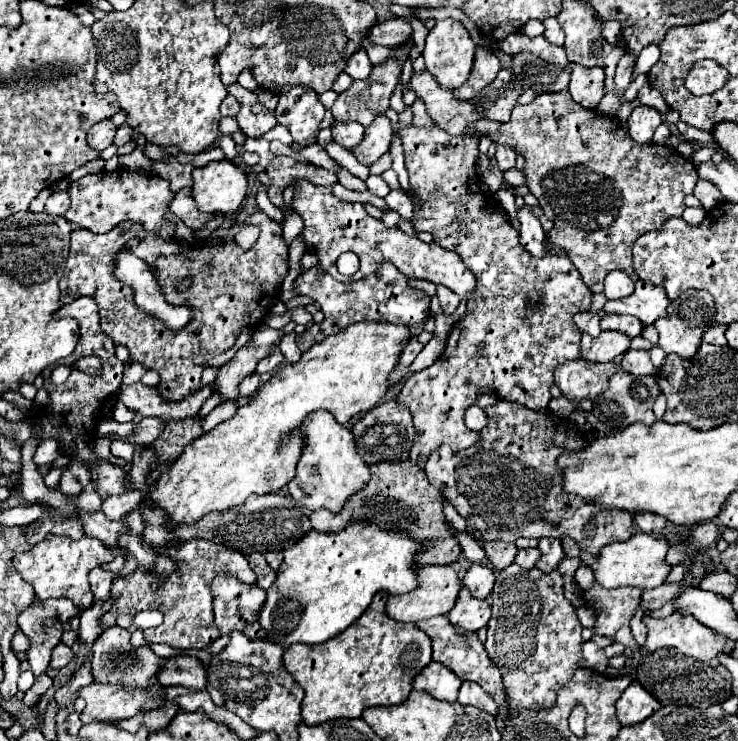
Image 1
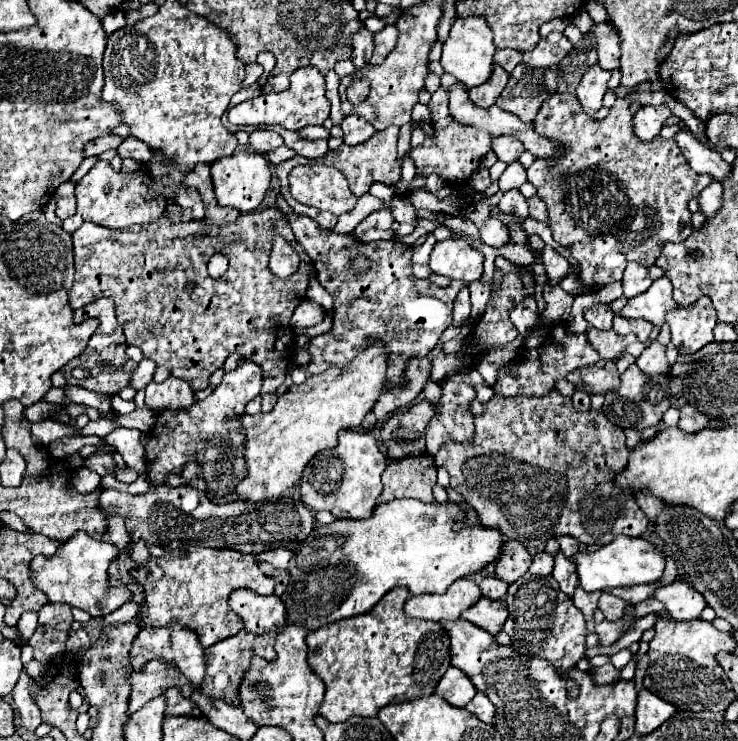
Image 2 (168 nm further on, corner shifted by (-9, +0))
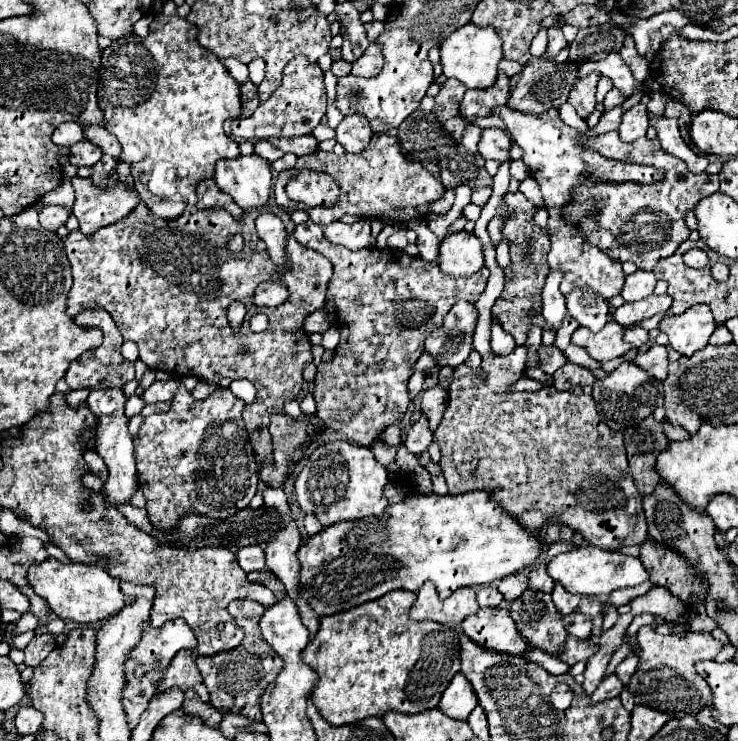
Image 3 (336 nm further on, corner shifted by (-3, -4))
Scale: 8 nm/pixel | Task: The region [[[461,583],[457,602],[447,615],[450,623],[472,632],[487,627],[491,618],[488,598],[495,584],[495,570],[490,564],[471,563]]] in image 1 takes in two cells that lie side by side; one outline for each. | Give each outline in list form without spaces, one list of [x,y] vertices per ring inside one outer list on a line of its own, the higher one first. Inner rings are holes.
[[[471,563],[461,583],[474,598],[488,599],[495,584],[495,570],[490,564]]]
[[[465,586],[460,587],[457,602],[447,615],[450,623],[467,631],[485,628],[491,618],[491,603],[488,599],[471,596]]]

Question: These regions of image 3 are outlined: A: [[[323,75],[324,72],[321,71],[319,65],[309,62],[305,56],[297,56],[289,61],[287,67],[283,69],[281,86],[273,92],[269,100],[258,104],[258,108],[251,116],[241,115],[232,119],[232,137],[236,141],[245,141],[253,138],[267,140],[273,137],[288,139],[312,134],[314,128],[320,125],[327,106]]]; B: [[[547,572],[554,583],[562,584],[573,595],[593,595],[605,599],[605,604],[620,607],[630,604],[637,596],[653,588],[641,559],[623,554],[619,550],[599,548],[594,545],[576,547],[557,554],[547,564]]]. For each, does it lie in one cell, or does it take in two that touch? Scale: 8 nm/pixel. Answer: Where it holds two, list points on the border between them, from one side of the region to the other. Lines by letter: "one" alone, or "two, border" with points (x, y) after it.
A: one
B: two, border (649, 581), (646, 580), (636, 585), (617, 589), (604, 598)

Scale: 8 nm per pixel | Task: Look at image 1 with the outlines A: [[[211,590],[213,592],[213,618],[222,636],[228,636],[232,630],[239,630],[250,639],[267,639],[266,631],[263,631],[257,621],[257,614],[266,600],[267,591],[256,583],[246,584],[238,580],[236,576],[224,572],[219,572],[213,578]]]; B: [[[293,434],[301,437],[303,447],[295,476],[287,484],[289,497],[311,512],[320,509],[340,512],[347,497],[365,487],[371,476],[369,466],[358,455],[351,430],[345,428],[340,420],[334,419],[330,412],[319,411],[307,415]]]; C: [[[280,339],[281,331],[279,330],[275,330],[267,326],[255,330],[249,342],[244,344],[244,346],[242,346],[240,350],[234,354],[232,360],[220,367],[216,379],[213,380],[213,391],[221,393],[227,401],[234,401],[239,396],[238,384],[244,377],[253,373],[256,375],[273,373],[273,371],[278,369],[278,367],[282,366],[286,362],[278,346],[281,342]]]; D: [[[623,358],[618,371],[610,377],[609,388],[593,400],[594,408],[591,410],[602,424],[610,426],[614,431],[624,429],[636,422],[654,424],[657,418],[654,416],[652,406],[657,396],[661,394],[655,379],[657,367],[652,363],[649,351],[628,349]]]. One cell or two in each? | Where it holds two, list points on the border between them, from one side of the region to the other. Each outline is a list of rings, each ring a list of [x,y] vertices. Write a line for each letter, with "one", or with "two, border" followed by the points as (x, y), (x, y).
A: one
B: one
C: two, border (278, 346), (274, 347), (255, 366), (254, 372)
D: two, border (620, 367), (635, 375), (652, 375), (654, 377)

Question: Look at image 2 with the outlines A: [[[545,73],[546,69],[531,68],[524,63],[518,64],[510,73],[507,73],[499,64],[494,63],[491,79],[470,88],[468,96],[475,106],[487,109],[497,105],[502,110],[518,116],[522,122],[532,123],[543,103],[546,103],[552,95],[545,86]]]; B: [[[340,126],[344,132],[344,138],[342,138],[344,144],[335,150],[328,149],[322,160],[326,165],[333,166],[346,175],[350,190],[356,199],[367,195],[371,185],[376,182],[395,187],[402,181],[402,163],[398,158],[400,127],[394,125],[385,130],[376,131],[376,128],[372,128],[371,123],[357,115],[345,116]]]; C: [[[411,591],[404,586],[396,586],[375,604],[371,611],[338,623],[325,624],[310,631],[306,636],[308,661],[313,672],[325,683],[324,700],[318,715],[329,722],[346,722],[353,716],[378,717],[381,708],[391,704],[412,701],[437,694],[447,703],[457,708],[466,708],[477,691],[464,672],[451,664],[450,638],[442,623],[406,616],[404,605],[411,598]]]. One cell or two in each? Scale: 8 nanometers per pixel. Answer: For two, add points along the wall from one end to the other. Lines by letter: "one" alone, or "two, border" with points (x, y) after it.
A: two, border (510, 73), (506, 85), (495, 101), (496, 104)
B: two, border (376, 131), (361, 143), (355, 145), (344, 144)
C: two, border (452, 665), (438, 681), (434, 689), (435, 692)

